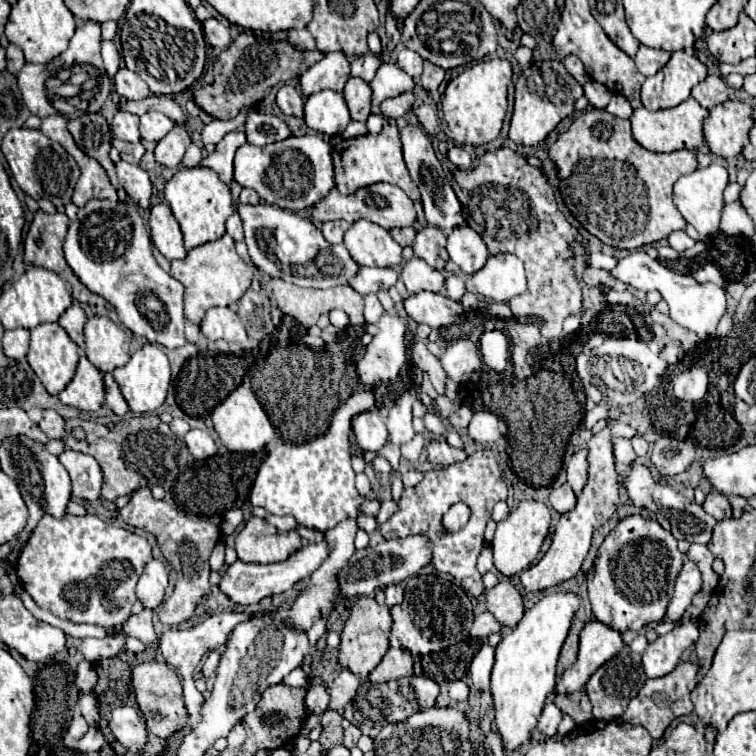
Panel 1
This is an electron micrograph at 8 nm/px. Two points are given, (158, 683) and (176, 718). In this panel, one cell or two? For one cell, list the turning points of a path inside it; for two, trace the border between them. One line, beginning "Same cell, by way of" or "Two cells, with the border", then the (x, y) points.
Same cell, by way of (168, 698), (174, 718)

